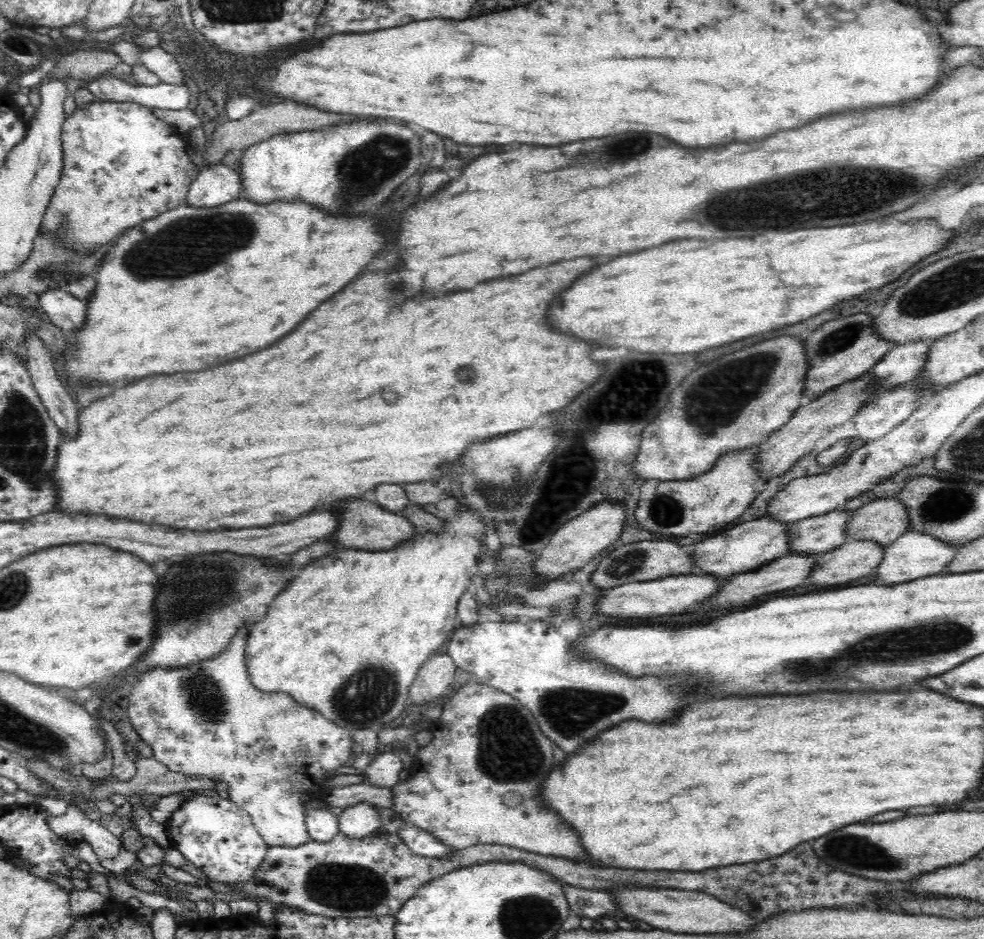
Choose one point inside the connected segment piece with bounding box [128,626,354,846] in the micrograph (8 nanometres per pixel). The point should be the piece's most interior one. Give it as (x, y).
(206, 719)

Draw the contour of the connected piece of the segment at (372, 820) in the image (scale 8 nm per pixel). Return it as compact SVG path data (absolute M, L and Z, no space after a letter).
M356 802L338 816L339 832L348 838L366 838L382 827L380 809L369 802Z

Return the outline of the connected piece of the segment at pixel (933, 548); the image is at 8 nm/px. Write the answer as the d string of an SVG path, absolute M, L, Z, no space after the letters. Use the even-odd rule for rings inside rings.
M906 531L886 547L884 558L882 558L878 569L875 570L875 582L886 586L894 586L894 584L916 580L916 578L945 574L948 570L948 564L953 562L956 552L958 552L958 546L946 544L922 533Z

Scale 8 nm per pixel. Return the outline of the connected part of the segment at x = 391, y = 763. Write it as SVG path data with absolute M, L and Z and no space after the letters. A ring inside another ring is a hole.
M391 752L380 753L377 758L363 769L366 784L393 788L399 781L400 771L406 768L401 760L401 755Z

